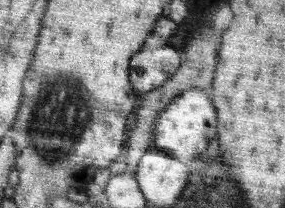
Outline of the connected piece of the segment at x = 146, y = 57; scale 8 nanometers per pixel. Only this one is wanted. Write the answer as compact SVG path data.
M170 44L159 48L139 49L129 63L131 85L137 94L160 88L183 63L182 53Z

